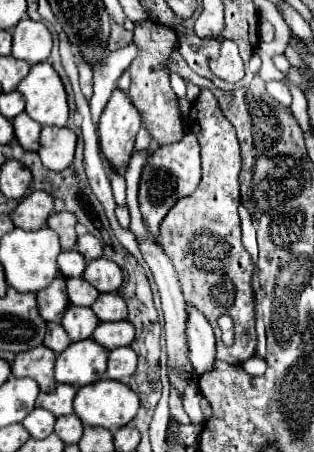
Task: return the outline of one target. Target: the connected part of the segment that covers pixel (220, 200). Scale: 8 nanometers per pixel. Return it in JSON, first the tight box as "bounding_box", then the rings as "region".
{"bounding_box":[160,89,258,365],"region":[[[200,89],[200,95],[192,105],[192,131],[200,143],[202,181],[190,197],[178,199],[178,203],[166,213],[164,221],[160,223],[160,243],[178,271],[186,303],[206,315],[216,341],[221,339],[218,317],[228,313],[234,319],[236,341],[228,349],[218,343],[216,357],[230,365],[242,365],[256,355],[258,345],[254,327],[254,289],[250,285],[254,263],[240,239],[240,145],[234,127],[224,117],[210,89]]]}

